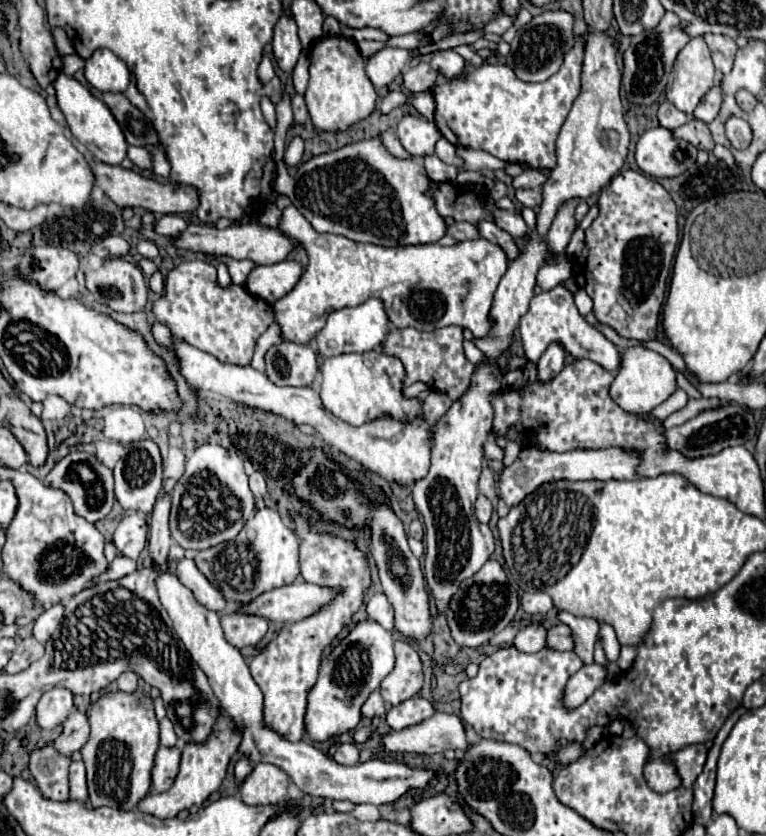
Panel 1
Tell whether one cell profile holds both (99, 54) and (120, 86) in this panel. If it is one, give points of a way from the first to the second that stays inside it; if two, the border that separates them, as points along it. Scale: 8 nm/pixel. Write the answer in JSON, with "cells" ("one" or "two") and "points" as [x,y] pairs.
{"cells":"one","points":[[121,81]]}

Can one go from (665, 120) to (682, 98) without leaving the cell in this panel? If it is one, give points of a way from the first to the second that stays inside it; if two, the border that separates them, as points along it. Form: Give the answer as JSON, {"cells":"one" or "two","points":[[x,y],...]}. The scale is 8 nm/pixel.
{"cells":"two","points":[[664,99],[673,103],[676,109],[683,111],[690,117]]}

